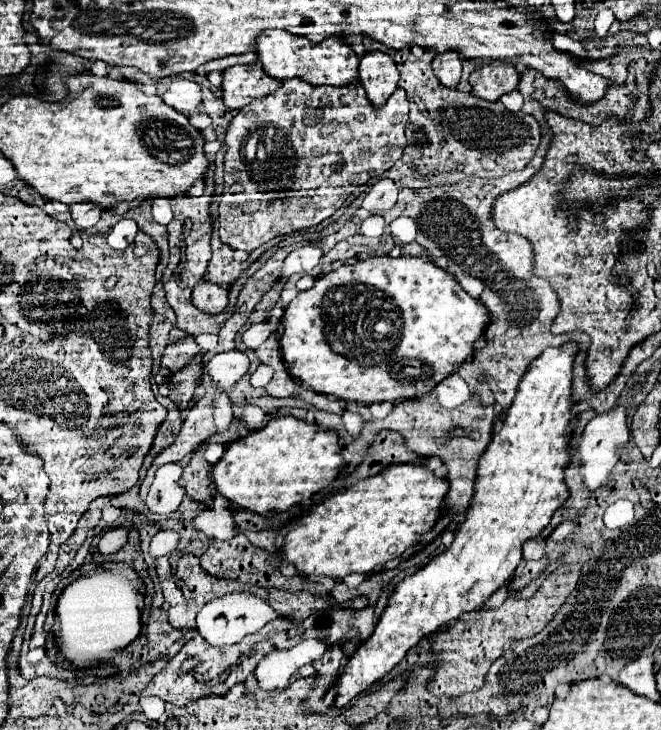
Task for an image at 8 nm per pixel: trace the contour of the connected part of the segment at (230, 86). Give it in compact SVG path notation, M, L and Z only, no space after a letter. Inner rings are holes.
M237 64L223 72L221 96L231 110L239 110L247 106L249 100L265 98L279 86L281 82L277 82L277 78L269 78L269 74L265 74L265 70L259 64Z

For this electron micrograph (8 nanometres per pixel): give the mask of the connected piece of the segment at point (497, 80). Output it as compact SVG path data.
M489 62L489 66L479 66L469 78L475 96L485 100L499 100L503 94L511 92L519 84L519 74L509 62Z

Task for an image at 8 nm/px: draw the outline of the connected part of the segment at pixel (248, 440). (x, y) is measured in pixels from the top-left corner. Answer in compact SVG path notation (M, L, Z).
M279 416L269 420L261 430L255 430L245 438L227 444L223 458L213 466L211 478L217 492L225 496L229 502L255 514L265 514L271 510L283 512L293 504L299 504L303 498L309 498L315 492L327 488L331 480L339 474L341 466L343 466L341 442L333 430L319 430L317 426L311 426L305 420L293 416Z

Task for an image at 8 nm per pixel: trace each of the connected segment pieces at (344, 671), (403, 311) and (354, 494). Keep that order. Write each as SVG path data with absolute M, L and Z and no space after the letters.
M567 342L559 348L547 348L537 360L531 362L523 380L519 382L515 400L507 410L503 428L493 436L491 444L483 452L475 478L475 494L471 506L459 526L453 544L439 556L431 558L429 564L419 568L415 574L405 576L389 596L389 604L383 610L375 632L363 642L355 654L341 668L339 684L335 692L335 706L347 706L359 692L365 692L373 682L381 680L397 662L403 660L409 648L413 648L421 638L439 630L441 624L455 622L461 614L477 610L489 600L489 596L499 590L515 572L523 556L523 542L535 538L551 520L553 512L567 500L569 490L563 482L563 468L569 464L569 438L571 438L571 370L573 358L579 346Z
M373 256L369 260L361 260L353 266L343 264L341 268L315 278L315 284L313 284L311 290L299 292L297 298L291 304L287 304L287 308L285 308L285 314L283 314L283 320L281 320L283 334L279 338L279 344L281 344L283 360L287 364L289 374L299 378L305 386L309 386L315 392L331 394L335 398L353 400L353 402L359 402L359 404L373 404L373 402L385 402L385 400L399 402L399 400L415 398L419 394L429 394L445 376L449 376L461 362L465 362L473 354L473 342L477 338L481 338L487 322L489 322L489 312L485 310L485 306L479 300L471 298L457 284L457 280L451 274L447 274L445 270L435 266L433 262L425 262L421 258L411 258L411 256L399 256L399 258Z
M389 466L381 474L359 480L345 492L337 492L329 500L317 504L309 514L295 518L293 528L285 534L285 542L279 548L281 560L293 564L297 568L297 574L301 576L329 576L333 580L343 580L347 574L353 572L369 574L377 566L385 566L387 562L399 558L411 544L419 542L421 536L435 526L447 490L447 480L435 476L425 466Z

